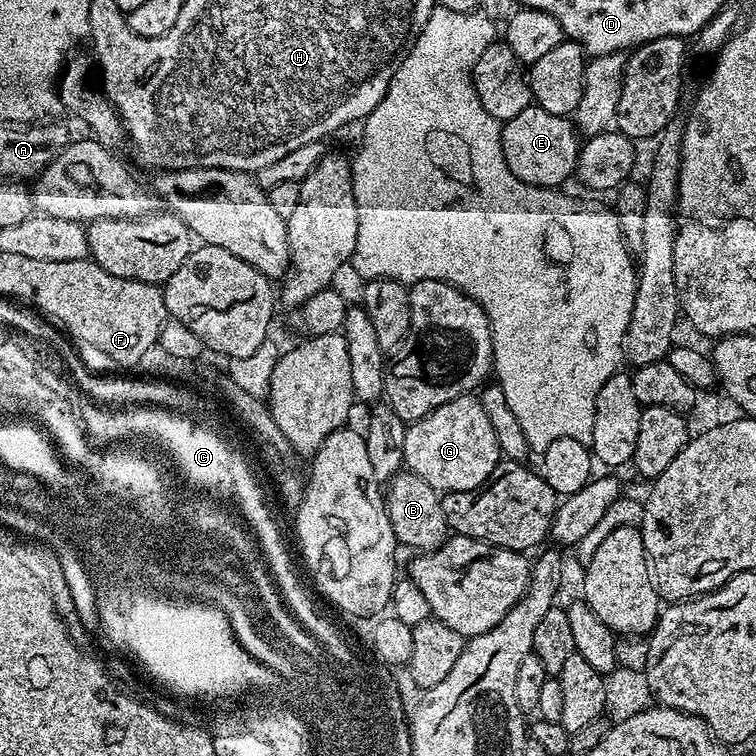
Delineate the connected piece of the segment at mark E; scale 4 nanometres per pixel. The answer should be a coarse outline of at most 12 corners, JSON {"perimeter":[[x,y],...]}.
{"perimeter":[[533,102],[503,121],[514,178],[559,189],[582,140],[569,117]]}

